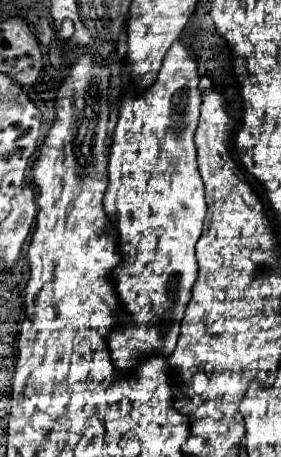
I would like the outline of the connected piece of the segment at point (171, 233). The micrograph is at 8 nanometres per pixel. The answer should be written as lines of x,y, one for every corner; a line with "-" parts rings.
175,41
175,45
167,51
159,77
157,81
143,93
135,93
129,91
123,101
121,101
121,109
119,109
119,121
115,127
115,135
113,135
113,145
111,145
111,155
109,155
109,187
103,199
103,207
107,217
113,221
113,225
117,227
119,239
117,239
117,249
121,255
121,263
113,269
111,279
115,283
117,289
117,297
119,297
119,305
125,313
129,313
129,319
123,319
121,325
117,325
117,329
113,333
109,333
107,337
107,347
111,353
111,361
113,365
117,365
117,369
121,369
121,373
129,373
129,369
133,369
133,365
137,365
139,357
149,357
149,353
165,353
167,357
173,353
175,345
177,345
177,337
179,337
179,329
181,329
181,321
183,321
183,313
185,307
191,299
191,287
197,281
197,257
195,257
195,245
201,237
201,229
203,229
203,219
207,213
207,203
203,199
203,181
199,177
199,169
197,169
197,151
195,151
195,129
197,129
197,121
199,121
199,107
201,107
201,91
199,91
199,73
197,73
197,63
191,59
189,51
185,49
185,45
181,41

